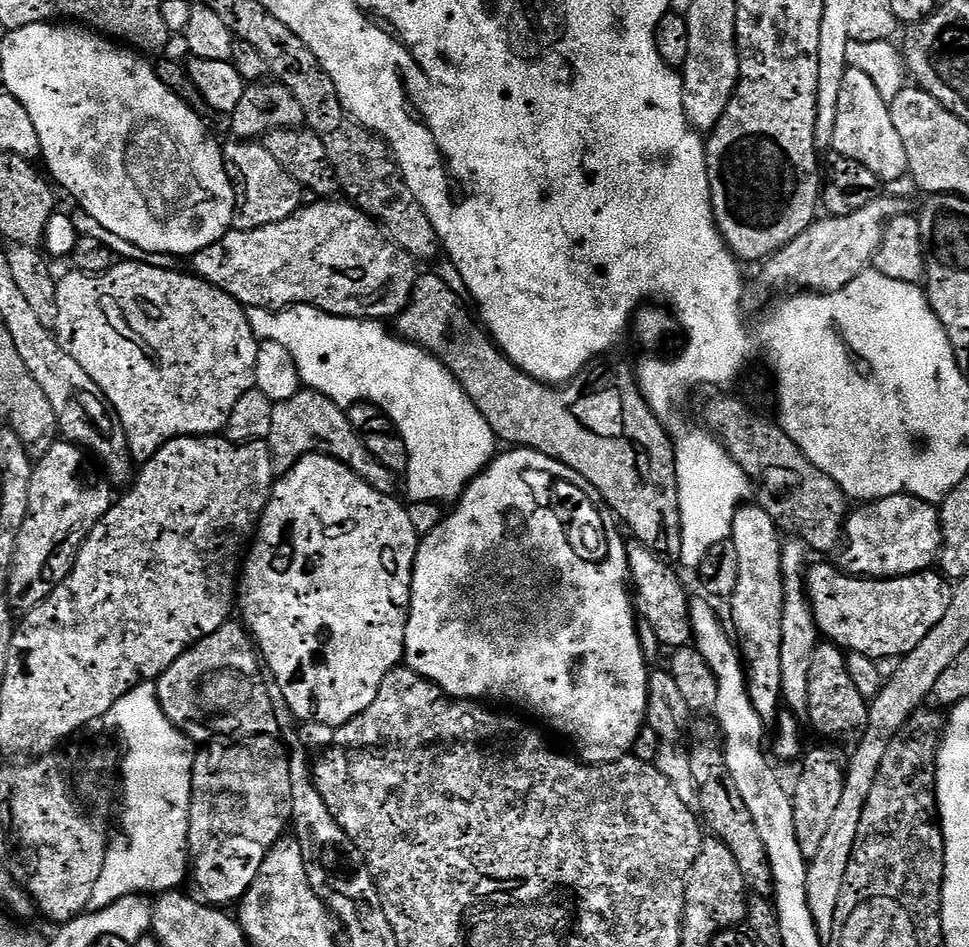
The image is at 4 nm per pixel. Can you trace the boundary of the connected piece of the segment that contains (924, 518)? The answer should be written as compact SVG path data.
M901 494L861 503L849 511L838 567L849 576L887 578L931 569L940 555L940 514L935 503Z

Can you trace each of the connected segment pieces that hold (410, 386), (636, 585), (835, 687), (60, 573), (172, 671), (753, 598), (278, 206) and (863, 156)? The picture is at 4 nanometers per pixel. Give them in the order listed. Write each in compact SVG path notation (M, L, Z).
M293 304L291 308L276 311L270 308L247 309L250 330L257 341L273 340L286 346L294 366L298 366L300 382L304 388L326 394L335 404L347 410L353 404L376 404L392 420L396 433L402 438L408 455L408 496L414 503L407 505L410 522L417 535L434 530L444 517L444 510L436 504L439 500L459 501L465 488L478 473L483 472L494 459L494 437L482 414L463 394L455 394L458 385L448 367L437 357L429 356L419 344L411 343L384 329L383 323L374 320L351 320L345 316L331 316L309 304Z
M628 544L628 575L639 615L643 623L645 620L649 630L656 635L655 643L660 646L669 644L669 649L672 650L685 647L692 640L692 625L688 623L690 595L688 596L687 590L684 589L679 574L681 575L669 561L655 556L643 544Z
M831 642L817 643L814 658L810 658L810 706L807 723L812 723L813 730L821 732L828 739L825 741L844 740L847 736L855 737L863 733L867 728L869 707L869 701L858 694L858 686L854 686L854 681L850 679L845 649Z
M51 444L46 454L35 461L30 478L30 506L8 575L8 604L13 613L23 614L38 606L67 578L86 538L112 509L112 491L113 485L79 444Z
M236 622L223 624L218 630L214 630L214 634L202 638L191 648L187 648L160 675L160 679L155 681L158 702L162 706L166 718L170 718L170 722L174 722L177 728L188 730L188 727L193 724L200 736L206 735L207 732L224 732L227 730L228 724L232 728L241 728L244 736L263 736L277 731L274 710L270 706L270 694L262 679L261 661L255 651L252 653L244 649L246 632L239 623L237 624Z
M748 502L734 514L730 538L738 554L738 586L734 586L734 594L730 598L730 628L744 661L750 702L754 702L754 710L758 710L765 722L772 722L782 708L782 532L759 503Z
M235 138L229 141L229 144L223 145L222 151L228 177L242 189L242 203L239 205L234 221L239 231L245 232L270 226L274 222L282 222L302 207L300 183L290 178L290 174L286 174L282 166L278 166L278 162L271 156L270 150L264 148L263 143Z
M848 69L846 78L842 78L842 91L838 94L838 118L834 121L834 138L831 151L842 154L846 158L854 158L854 162L862 162L866 170L874 170L876 177L882 182L905 179L908 170L906 146L902 146L902 138L898 138L898 130L894 130L894 118L890 118L889 101L878 94L874 82L862 70Z

